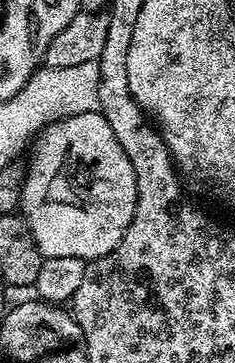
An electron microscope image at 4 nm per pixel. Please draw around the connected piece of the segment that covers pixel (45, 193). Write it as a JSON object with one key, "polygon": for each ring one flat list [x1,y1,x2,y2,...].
{"polygon":[[98,111,81,113,68,119,57,119,54,123,47,124,39,132,37,138,34,140,33,146,35,148,31,151,31,164,28,162,25,167,23,188,19,194,17,211,24,222,27,223,27,229,33,237,35,247,43,254,43,258,77,257,84,261,90,261,101,257,105,253,109,253,113,249,117,249,121,237,125,237,125,229,129,229,129,221,133,221,133,213,137,205,137,177,133,173,133,165,129,165,129,157,125,157,125,149,121,149,121,141,117,141,113,129,109,129,109,121,105,121,105,117,99,114]]}

